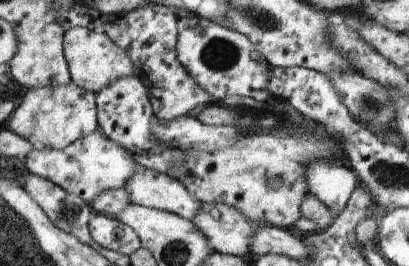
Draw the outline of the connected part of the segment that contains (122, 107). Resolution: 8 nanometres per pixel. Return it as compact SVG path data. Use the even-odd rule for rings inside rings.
M127 75L112 81L105 89L97 93L97 122L99 131L118 143L125 150L138 154L140 158L154 158L154 170L167 174L173 169L180 169L187 160L187 154L183 149L176 149L171 145L161 142L153 135L152 118L153 109L144 84L136 75Z

